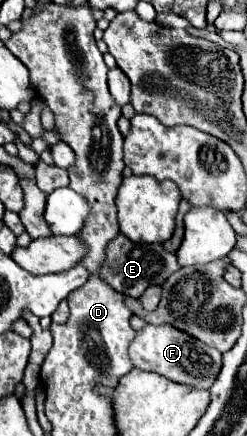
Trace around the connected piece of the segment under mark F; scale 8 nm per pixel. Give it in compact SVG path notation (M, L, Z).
M146 325L138 331L136 339L128 349L130 361L134 367L142 371L152 371L168 381L192 387L192 389L210 389L212 381L216 381L222 367L222 353L198 339L182 333L170 325Z

